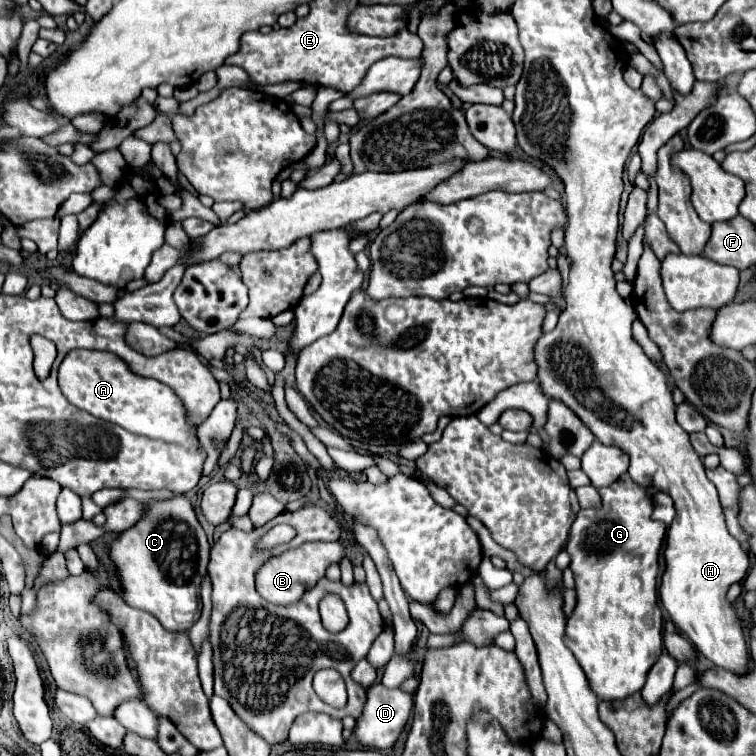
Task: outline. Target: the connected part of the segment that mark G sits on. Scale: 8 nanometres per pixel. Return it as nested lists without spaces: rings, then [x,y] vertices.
[[[624,473],[612,485],[600,489],[602,511],[580,511],[572,523],[568,553],[572,555],[570,569],[576,577],[578,603],[568,619],[564,643],[574,653],[580,663],[590,689],[602,701],[624,699],[628,693],[636,693],[644,687],[646,673],[656,663],[662,645],[662,611],[656,597],[656,577],[658,577],[658,551],[666,535],[666,525],[652,519],[654,499],[648,487],[638,485]]]

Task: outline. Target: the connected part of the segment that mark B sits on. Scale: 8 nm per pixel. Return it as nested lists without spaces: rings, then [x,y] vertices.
[[[340,541],[334,543],[304,543],[296,549],[288,549],[278,557],[270,557],[256,571],[256,591],[274,605],[290,605],[300,601],[304,591],[308,591],[320,577],[324,577],[326,567],[330,563],[338,563],[344,557],[344,549]]]

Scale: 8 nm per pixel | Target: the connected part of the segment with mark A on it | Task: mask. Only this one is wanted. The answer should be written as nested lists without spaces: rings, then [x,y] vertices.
[[[90,349],[70,351],[60,363],[58,383],[64,397],[72,405],[88,411],[98,419],[120,425],[130,433],[170,441],[184,449],[190,449],[198,441],[196,429],[192,429],[192,423],[184,413],[184,403],[180,401],[180,397],[176,397],[176,393],[172,393],[168,385],[132,373],[128,363],[116,357],[116,353]]]

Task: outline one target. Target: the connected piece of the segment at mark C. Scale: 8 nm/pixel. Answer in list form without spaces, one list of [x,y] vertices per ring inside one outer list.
[[[186,495],[148,503],[144,517],[110,543],[110,561],[116,567],[122,599],[152,613],[164,629],[186,631],[202,611],[200,585],[206,575],[210,545]]]

